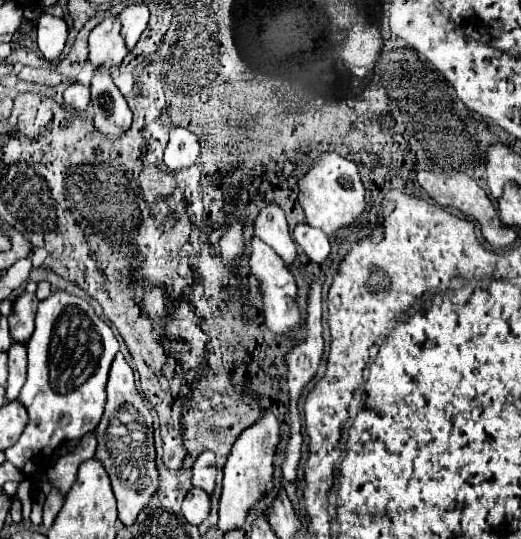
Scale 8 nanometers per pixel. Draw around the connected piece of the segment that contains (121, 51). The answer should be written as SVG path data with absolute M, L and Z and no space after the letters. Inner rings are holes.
M106 17L100 25L96 25L88 39L90 55L88 59L98 67L104 63L120 63L126 57L128 49L120 33L120 21L116 17Z

